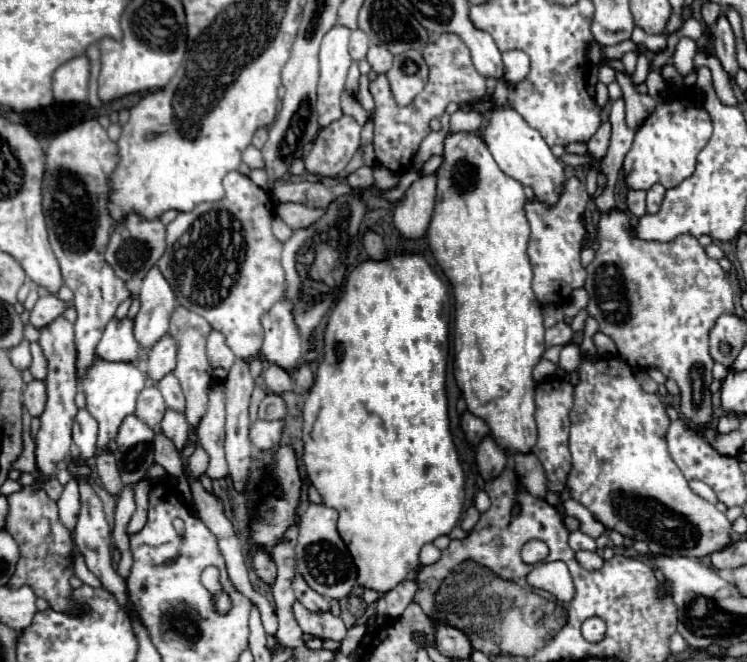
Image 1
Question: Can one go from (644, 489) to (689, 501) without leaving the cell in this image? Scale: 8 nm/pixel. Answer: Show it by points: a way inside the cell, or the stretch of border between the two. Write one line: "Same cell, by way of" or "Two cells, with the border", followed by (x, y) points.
Same cell, by way of (667, 500)

